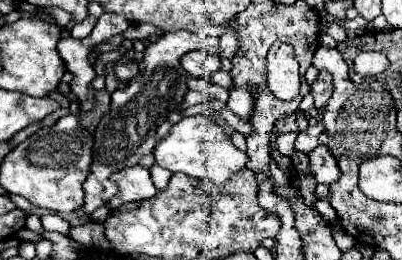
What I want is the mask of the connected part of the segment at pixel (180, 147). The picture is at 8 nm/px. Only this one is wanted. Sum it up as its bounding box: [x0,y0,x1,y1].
[155,115,247,183]

